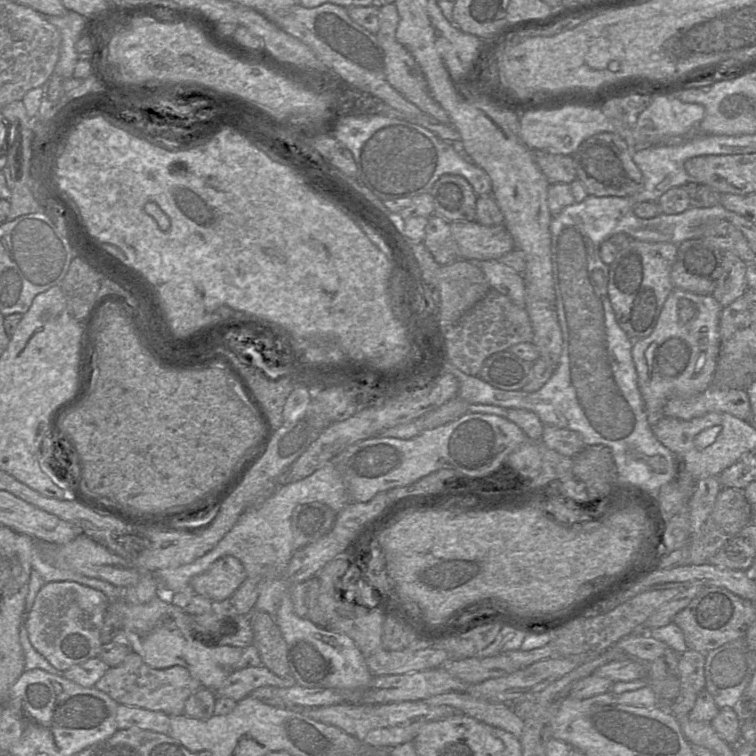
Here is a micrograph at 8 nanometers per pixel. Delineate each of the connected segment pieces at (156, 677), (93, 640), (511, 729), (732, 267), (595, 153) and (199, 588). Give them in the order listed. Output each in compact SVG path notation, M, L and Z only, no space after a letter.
M131 651L120 665L110 667L94 687L109 695L118 704L178 716L184 714L185 702L189 696L202 686L184 667L153 669L137 653Z
M75 581L47 582L40 589L24 625L33 648L54 668L65 671L98 657L103 620L110 599L101 591Z
M447 692L420 701L433 706L452 706L464 715L492 727L501 728L518 739L523 732L523 720L509 704L488 702L461 692Z
M732 252L723 253L722 274L712 293L722 308L730 305L748 289L746 271L746 262Z
M602 132L587 138L571 156L575 163L577 179L583 183L588 195L625 197L643 189L643 175L634 163L633 150L615 133Z
M231 555L216 560L204 573L194 576L190 589L216 605L226 602L247 579L242 563Z

